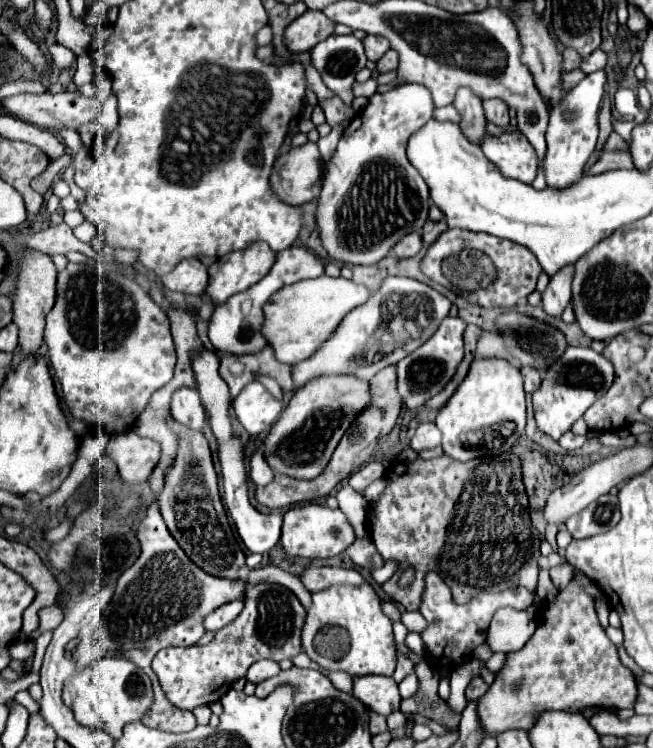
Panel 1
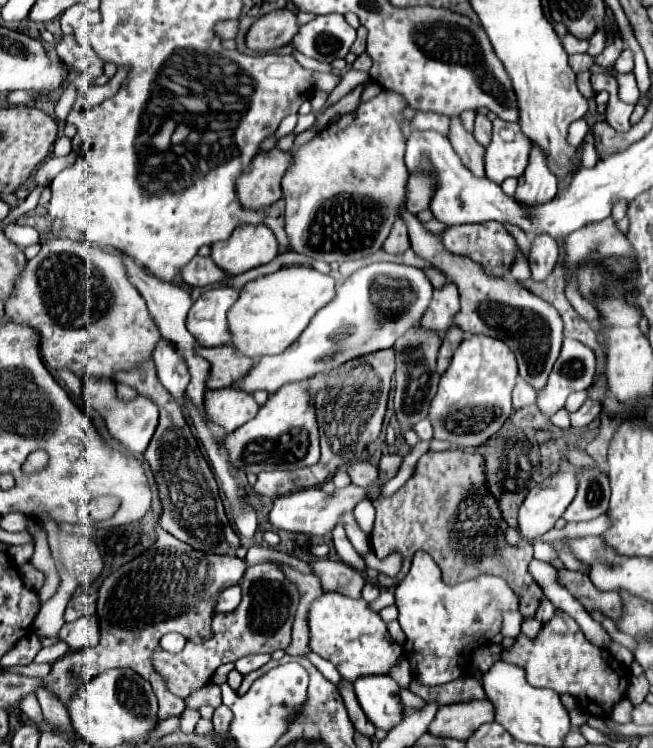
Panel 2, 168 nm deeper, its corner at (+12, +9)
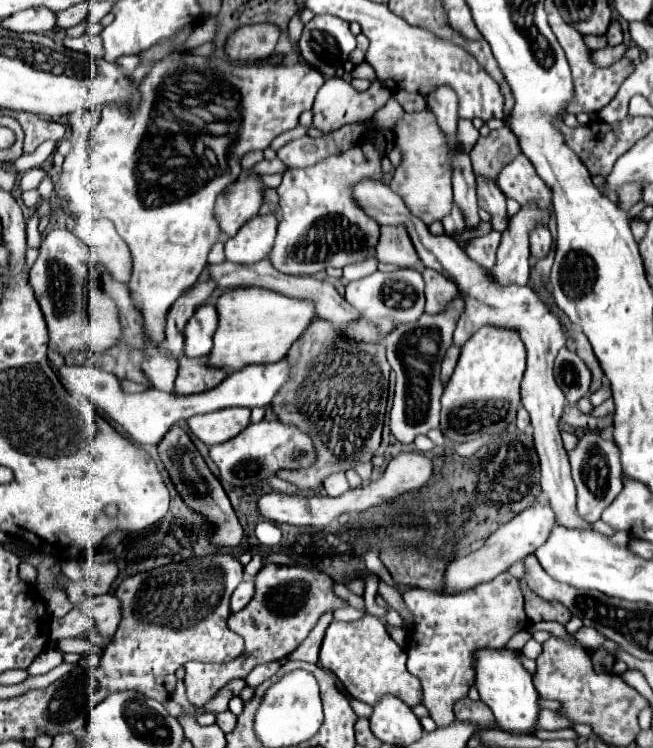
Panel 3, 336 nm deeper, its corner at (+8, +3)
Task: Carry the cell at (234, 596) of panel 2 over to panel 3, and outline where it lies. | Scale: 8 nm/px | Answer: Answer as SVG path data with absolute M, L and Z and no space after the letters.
M244 580L232 594L232 600L230 600L230 608L232 612L236 610L242 610L254 596L254 582L252 580Z

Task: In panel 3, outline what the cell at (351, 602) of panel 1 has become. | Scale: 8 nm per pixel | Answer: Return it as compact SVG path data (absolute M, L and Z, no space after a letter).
M362 616L356 622L344 622L344 624L332 622L326 630L326 636L324 636L324 642L322 642L322 648L320 648L320 664L326 670L332 670L340 678L340 682L344 684L348 694L352 694L356 700L366 702L370 706L374 706L378 700L382 700L388 694L400 698L410 708L414 708L416 704L422 702L420 680L416 680L416 676L412 676L406 670L406 652L390 638L386 626L376 616Z

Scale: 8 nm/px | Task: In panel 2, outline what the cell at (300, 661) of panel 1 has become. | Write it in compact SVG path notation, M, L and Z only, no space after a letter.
M310 652L310 654L306 654L306 658L318 668L318 672L320 674L324 674L330 682L334 682L334 684L338 684L340 682L340 674L334 670L334 666L328 662L328 660L324 660L324 658L320 658L318 654L314 654L314 652Z

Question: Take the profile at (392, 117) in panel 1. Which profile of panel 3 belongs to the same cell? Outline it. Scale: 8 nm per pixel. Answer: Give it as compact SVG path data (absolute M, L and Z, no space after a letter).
M370 140L358 142L344 154L330 156L310 168L286 170L282 184L276 188L280 196L282 220L270 252L270 262L278 272L312 276L328 266L344 268L346 264L374 256L380 226L368 218L352 200L350 186L362 178L382 180L380 152Z

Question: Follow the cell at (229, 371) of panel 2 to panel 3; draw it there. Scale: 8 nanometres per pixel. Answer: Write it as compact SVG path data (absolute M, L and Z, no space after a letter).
M180 358L178 376L174 382L174 390L180 394L198 394L204 390L216 388L226 378L226 370L220 368L208 368L206 360L202 358Z

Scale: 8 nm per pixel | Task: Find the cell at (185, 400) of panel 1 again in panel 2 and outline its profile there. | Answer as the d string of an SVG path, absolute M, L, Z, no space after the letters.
M162 340L158 344L158 350L152 354L158 378L166 390L172 392L172 398L184 406L184 392L190 382L188 370L184 370L184 362L180 362L180 354L168 346L168 340Z

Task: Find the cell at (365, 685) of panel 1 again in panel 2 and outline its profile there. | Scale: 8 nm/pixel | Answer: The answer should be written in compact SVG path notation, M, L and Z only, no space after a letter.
M388 674L362 676L354 680L354 692L364 714L376 724L376 728L390 730L402 720L400 688Z

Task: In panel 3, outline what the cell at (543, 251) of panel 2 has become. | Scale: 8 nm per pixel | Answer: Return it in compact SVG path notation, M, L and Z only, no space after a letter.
M536 226L534 230L530 230L530 250L532 250L532 258L540 260L548 254L552 244L552 236L548 226Z

